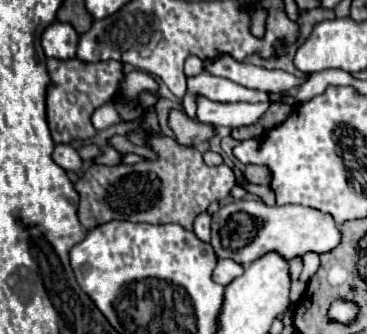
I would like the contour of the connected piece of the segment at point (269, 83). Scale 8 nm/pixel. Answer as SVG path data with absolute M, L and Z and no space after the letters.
M229 55L217 57L213 61L205 63L205 69L213 75L227 77L239 85L245 85L249 89L265 91L265 93L287 93L293 87L303 85L309 77L295 77L285 71L269 71L265 67L241 63Z

